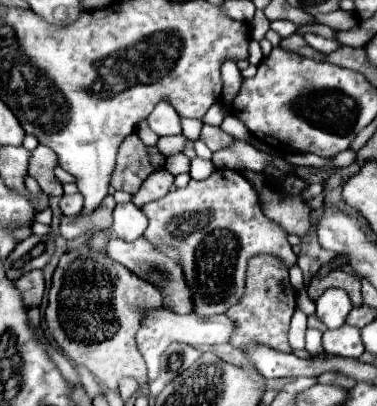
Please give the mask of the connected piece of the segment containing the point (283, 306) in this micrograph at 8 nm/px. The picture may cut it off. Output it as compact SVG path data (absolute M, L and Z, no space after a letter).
M254 256L248 262L246 270L246 288L240 298L240 302L230 308L226 314L232 318L234 334L230 336L230 344L236 348L246 348L248 344L268 344L270 348L276 348L280 352L292 352L292 346L288 344L288 328L290 328L290 318L296 308L296 290L294 292L284 292L284 290L294 290L288 282L288 266L280 258L270 256Z

